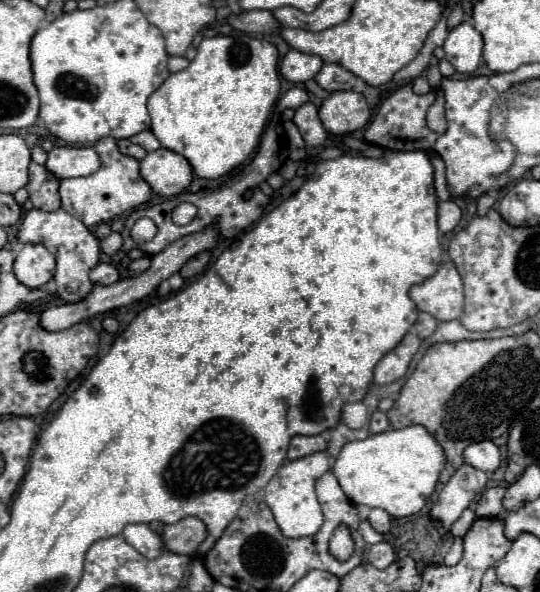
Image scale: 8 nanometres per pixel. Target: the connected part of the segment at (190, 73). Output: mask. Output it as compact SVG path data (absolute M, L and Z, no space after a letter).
M218 35L204 37L198 45L194 61L178 71L170 73L168 79L148 97L148 111L152 117L152 133L162 147L180 153L192 165L192 171L204 179L218 179L224 173L246 161L264 131L268 113L280 95L278 75L278 51L266 39L254 39L248 35Z

